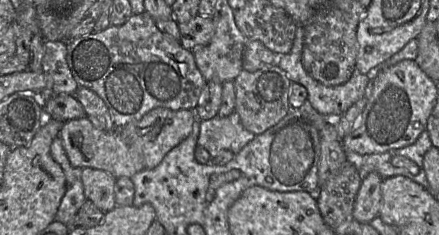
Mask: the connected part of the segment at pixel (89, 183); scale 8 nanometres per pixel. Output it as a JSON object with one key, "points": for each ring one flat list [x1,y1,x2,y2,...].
{"points":[[83,168,81,179,85,198,97,208,106,213,117,207,114,195,115,177,103,170]]}

